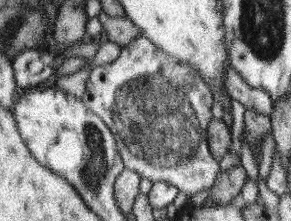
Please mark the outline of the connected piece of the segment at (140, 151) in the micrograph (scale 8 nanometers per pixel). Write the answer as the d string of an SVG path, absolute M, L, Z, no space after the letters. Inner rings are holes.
M143 35L137 36L121 48L119 57L111 63L95 66L86 82L82 100L87 109L102 117L105 125L115 136L120 157L127 169L137 172L153 183L167 181L189 197L216 183L220 168L211 156L205 137L209 122L213 119L211 105L214 100L209 84L199 70L179 58L165 53Z

